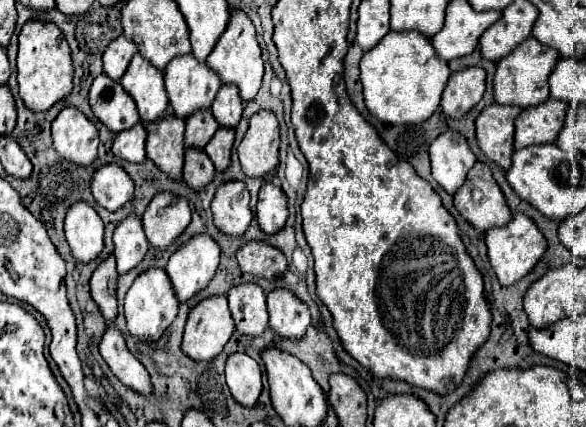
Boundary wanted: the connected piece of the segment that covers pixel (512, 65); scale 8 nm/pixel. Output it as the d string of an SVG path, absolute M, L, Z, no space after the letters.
M524 41L510 57L498 61L496 77L494 77L494 103L498 105L516 105L520 109L536 107L548 99L548 77L558 63L558 53L554 49L546 49L540 41Z

